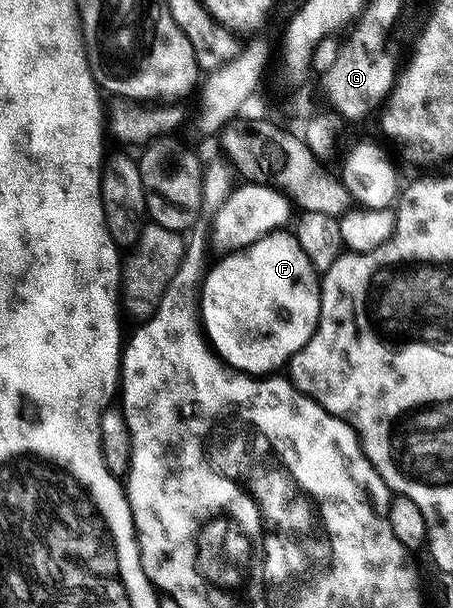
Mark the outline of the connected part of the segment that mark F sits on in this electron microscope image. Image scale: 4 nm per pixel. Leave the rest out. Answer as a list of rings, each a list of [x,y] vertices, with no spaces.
[[[276,231],[274,233],[266,233],[261,239],[257,239],[251,245],[245,246],[243,249],[237,249],[234,253],[228,253],[218,258],[219,262],[212,264],[206,270],[205,276],[201,282],[201,324],[204,334],[211,346],[220,357],[223,358],[225,364],[230,365],[232,369],[239,370],[240,373],[250,373],[252,375],[271,375],[288,364],[297,351],[301,351],[301,347],[305,347],[305,343],[309,343],[309,339],[314,335],[316,327],[319,325],[319,291],[321,288],[321,277],[316,272],[313,263],[310,262],[309,256],[302,250],[301,243],[298,242],[296,234],[289,231]]]

